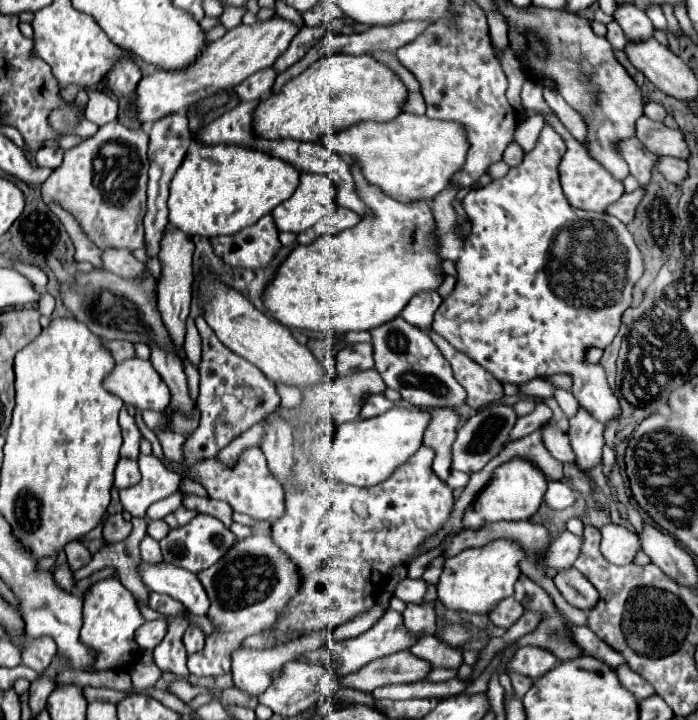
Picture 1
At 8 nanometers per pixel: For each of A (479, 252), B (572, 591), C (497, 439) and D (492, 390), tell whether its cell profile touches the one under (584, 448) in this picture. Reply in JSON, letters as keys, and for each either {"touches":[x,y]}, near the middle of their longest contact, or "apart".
{"A":{"touches":[591,415]},"B":"apart","C":"apart","D":"apart"}

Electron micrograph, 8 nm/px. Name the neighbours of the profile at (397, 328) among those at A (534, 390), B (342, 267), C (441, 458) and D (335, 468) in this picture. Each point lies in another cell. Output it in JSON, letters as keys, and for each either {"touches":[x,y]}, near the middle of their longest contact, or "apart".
{"A":"apart","B":{"touches":[385,322]},"C":{"touches":[442,407]},"D":{"touches":[414,405]}}

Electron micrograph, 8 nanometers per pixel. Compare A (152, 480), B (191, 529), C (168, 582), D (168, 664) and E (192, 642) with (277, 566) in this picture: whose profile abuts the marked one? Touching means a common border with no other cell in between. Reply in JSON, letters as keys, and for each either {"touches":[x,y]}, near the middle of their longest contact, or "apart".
{"A":"apart","B":{"touches":[218,558]},"C":{"touches":[205,592]},"D":{"touches":[187,665]},"E":{"touches":[200,650]}}

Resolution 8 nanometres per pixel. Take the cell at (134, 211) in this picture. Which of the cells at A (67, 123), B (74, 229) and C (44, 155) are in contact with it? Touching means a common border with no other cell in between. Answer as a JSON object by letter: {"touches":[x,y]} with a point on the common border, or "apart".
{"A":{"touches":[92,134]},"B":{"touches":[77,222]},"C":{"touches":[61,161]}}

